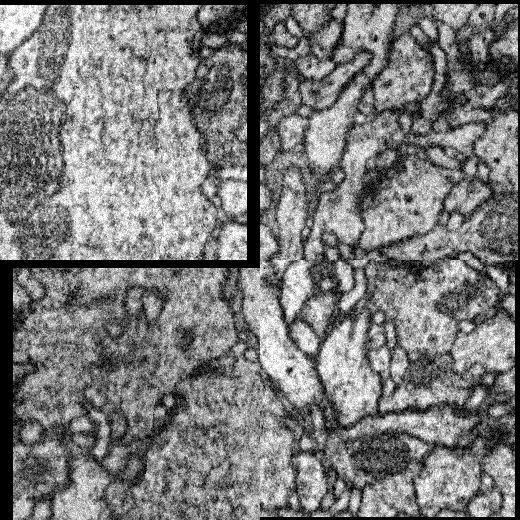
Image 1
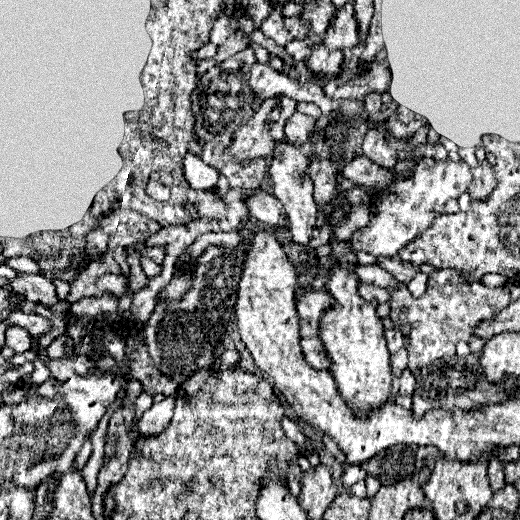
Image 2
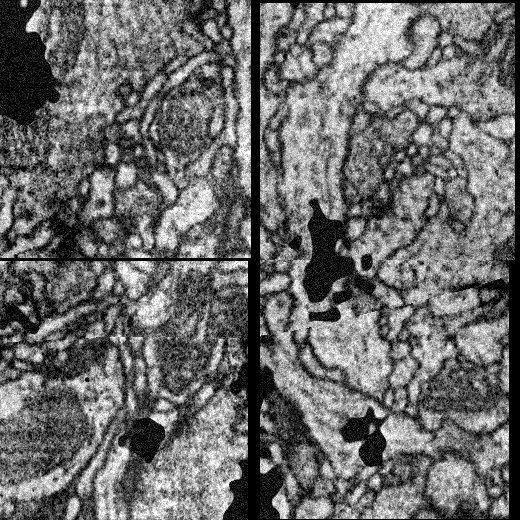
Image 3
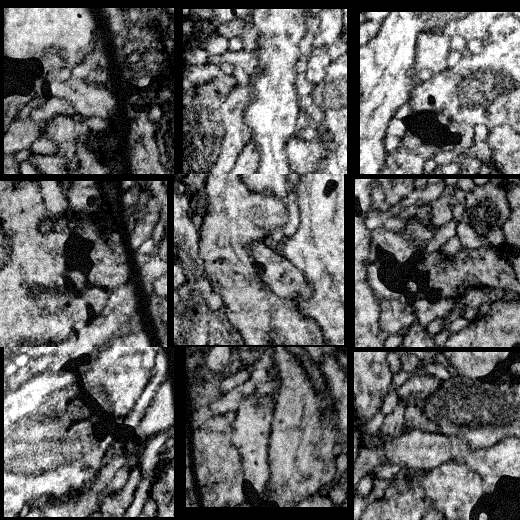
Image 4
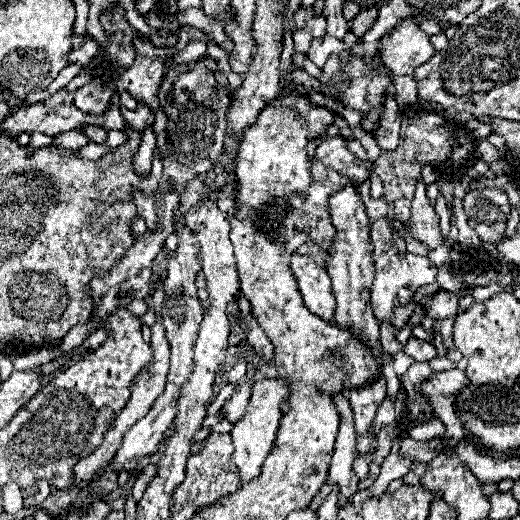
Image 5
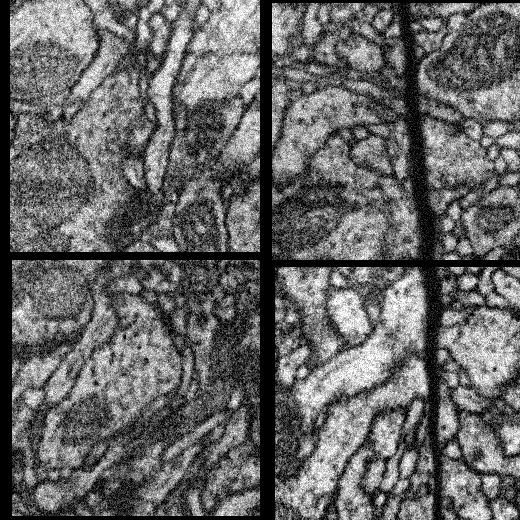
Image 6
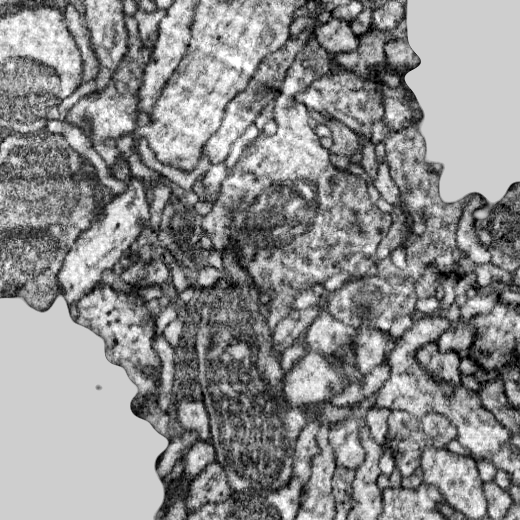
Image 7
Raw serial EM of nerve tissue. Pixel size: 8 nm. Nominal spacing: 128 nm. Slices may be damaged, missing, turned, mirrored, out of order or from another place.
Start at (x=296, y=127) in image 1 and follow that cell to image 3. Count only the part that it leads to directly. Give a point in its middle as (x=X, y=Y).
(x=271, y=134)

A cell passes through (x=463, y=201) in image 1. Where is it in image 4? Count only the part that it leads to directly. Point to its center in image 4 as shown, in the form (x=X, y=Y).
(x=486, y=206)

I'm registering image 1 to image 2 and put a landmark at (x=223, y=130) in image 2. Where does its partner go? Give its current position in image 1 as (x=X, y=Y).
(x=207, y=132)

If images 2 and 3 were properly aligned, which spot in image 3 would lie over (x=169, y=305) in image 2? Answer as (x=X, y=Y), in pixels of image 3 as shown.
(x=141, y=319)

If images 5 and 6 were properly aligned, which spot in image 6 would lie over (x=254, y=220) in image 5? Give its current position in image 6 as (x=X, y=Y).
(x=279, y=221)

